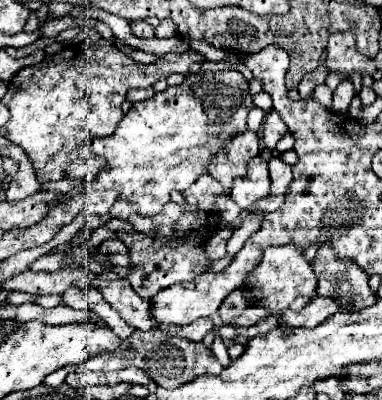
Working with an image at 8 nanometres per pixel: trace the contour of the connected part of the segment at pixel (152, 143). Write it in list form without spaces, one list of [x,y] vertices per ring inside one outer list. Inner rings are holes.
[[[218,70],[218,72],[198,72],[188,74],[182,84],[170,86],[164,92],[156,92],[150,100],[136,102],[128,110],[128,114],[120,120],[116,132],[108,138],[96,138],[92,140],[94,154],[102,156],[106,160],[106,166],[100,170],[98,180],[94,182],[82,182],[68,194],[62,194],[56,202],[72,200],[72,196],[88,190],[118,190],[118,200],[128,200],[136,212],[142,216],[152,216],[162,210],[164,204],[170,202],[170,192],[188,190],[200,174],[208,172],[210,162],[218,154],[220,148],[232,136],[238,136],[246,130],[246,116],[252,106],[252,96],[248,94],[248,84],[244,76],[238,70]]]

